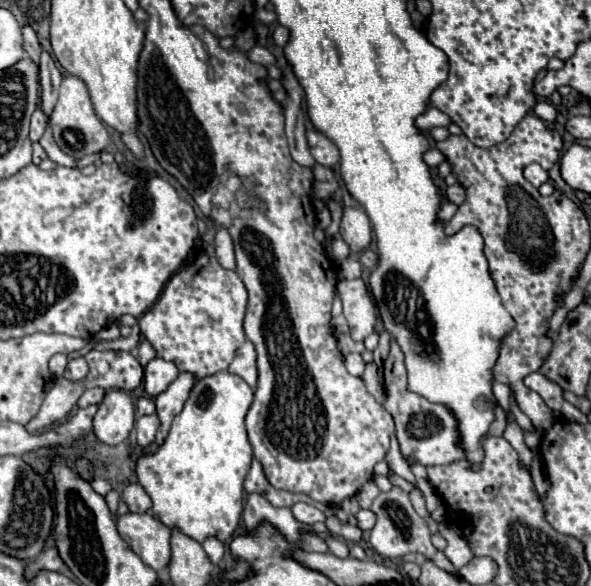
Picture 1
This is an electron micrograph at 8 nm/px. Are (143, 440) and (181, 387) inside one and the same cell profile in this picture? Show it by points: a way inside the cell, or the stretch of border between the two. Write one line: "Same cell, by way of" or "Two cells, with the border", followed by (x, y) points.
Two cells, with the border (155, 413), (158, 415), (158, 418), (160, 419), (160, 427), (158, 428), (155, 437), (155, 442)

